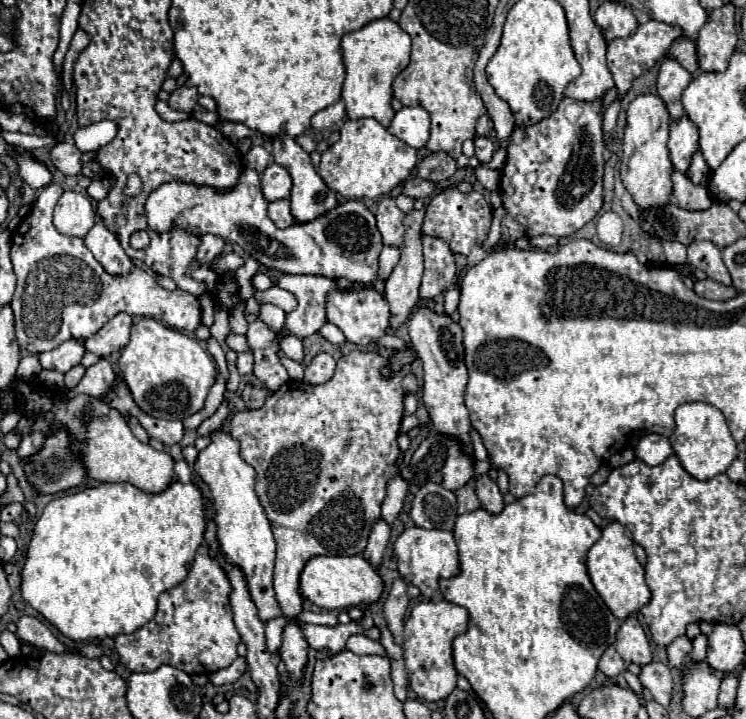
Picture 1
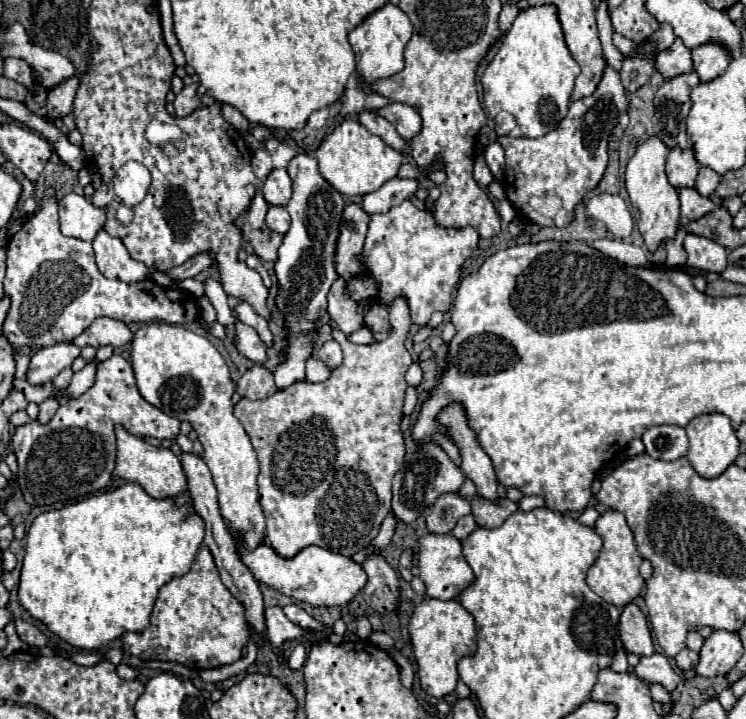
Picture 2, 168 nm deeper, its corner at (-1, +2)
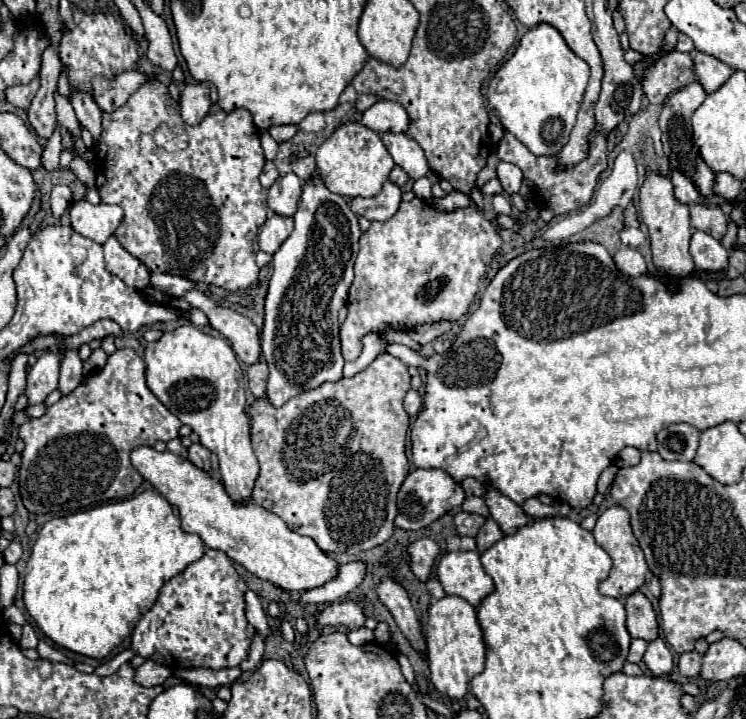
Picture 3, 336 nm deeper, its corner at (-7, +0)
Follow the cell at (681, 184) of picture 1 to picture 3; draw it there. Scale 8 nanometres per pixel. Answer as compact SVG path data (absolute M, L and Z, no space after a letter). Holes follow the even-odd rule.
M694 204L690 206L692 212L692 226L696 230L702 230L706 234L710 234L716 240L722 240L724 232L726 232L726 216L718 206L704 206L704 204Z

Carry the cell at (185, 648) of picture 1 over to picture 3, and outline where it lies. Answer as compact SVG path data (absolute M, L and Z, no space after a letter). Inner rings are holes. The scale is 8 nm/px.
M208 548L200 560L192 562L182 574L174 576L162 586L156 604L140 618L138 626L134 628L132 650L172 670L200 668L200 666L220 670L220 668L240 666L240 662L248 656L248 648L254 636L254 628L248 624L246 614L244 614L244 592L246 590L248 590L246 582L236 572L232 560L224 552Z

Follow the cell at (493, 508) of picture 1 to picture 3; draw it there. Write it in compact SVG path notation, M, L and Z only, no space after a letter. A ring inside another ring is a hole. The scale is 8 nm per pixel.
M488 518L486 520L486 524L480 528L480 532L478 532L478 536L476 536L476 550L478 552L484 552L484 550L488 550L496 540L500 540L504 534L502 534L502 530L500 530L500 526L492 520L492 518Z

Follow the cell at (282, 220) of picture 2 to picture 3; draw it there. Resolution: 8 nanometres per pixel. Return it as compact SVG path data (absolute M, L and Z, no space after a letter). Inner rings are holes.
M270 214L268 220L264 222L264 226L260 228L260 234L258 234L260 250L264 250L268 254L274 254L280 248L280 244L290 236L292 228L294 228L292 218Z

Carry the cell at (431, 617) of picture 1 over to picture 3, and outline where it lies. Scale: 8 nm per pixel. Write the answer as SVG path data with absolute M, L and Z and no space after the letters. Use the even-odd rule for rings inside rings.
M444 596L436 600L428 610L428 622L424 624L426 644L428 644L428 664L430 680L438 692L450 698L464 698L468 692L468 682L484 670L484 640L482 628L476 618L476 608L460 596Z

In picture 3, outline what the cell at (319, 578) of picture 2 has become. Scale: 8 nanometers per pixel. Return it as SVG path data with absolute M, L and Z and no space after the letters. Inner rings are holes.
M152 446L134 448L130 458L144 480L148 480L172 506L180 508L182 530L198 534L208 548L222 550L254 576L286 592L304 592L322 586L338 574L338 564L328 558L312 538L292 532L280 516L260 508L252 500L232 500L216 476L196 468L190 460L168 450L156 452Z

